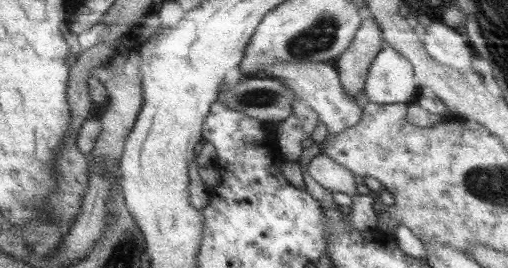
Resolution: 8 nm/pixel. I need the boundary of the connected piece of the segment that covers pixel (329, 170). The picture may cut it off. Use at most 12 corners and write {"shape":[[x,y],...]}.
{"shape":[[326,153],[306,164],[308,175],[329,192],[357,195],[354,174]]}

